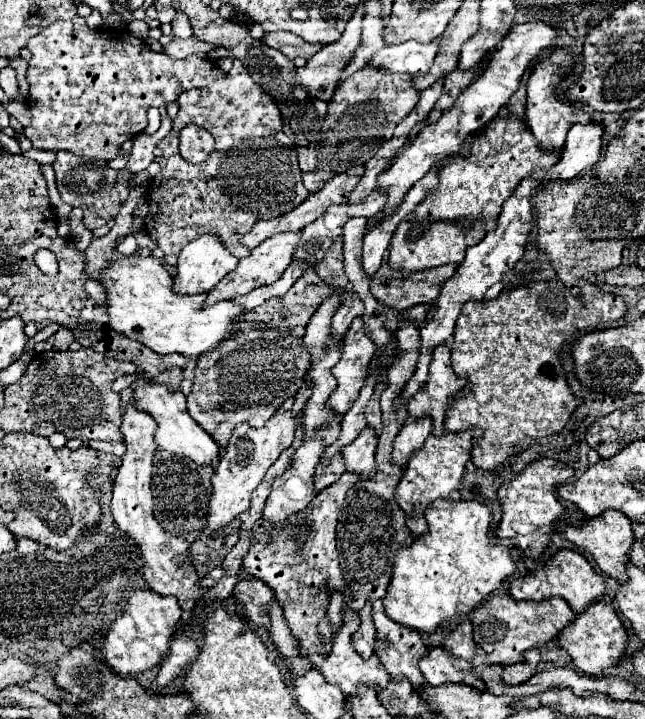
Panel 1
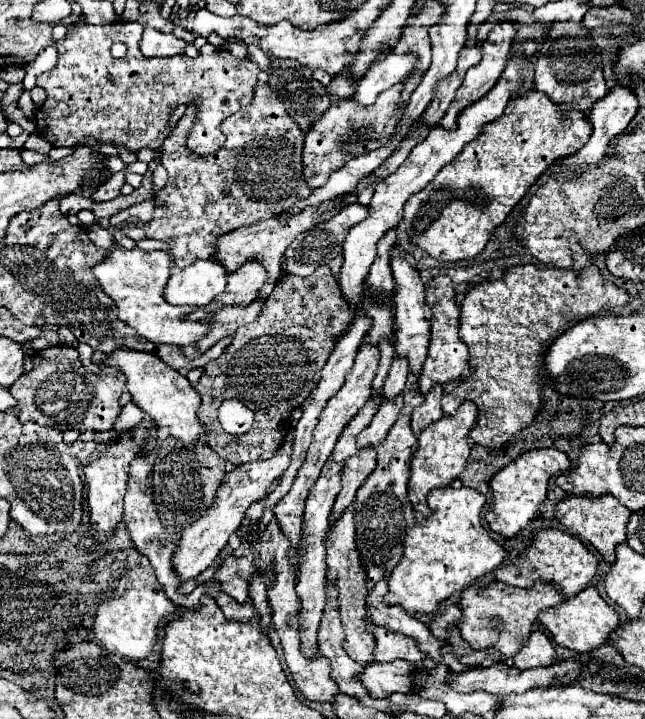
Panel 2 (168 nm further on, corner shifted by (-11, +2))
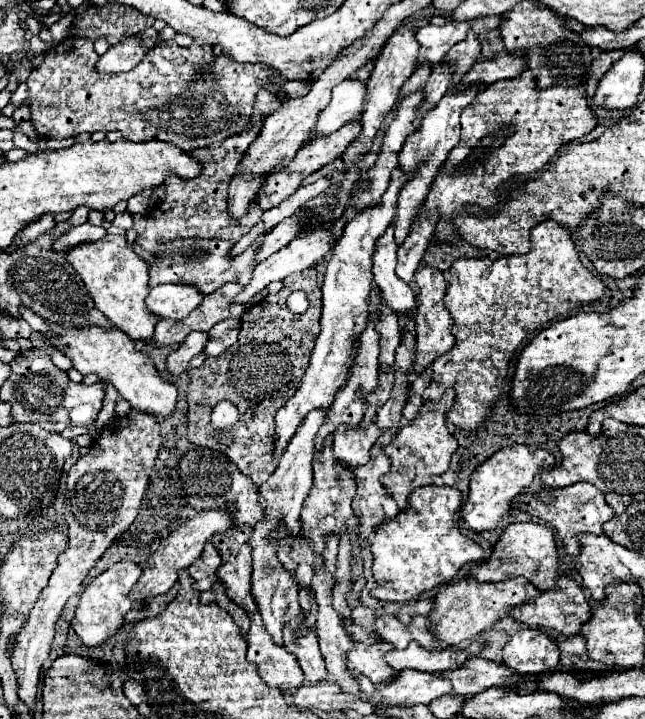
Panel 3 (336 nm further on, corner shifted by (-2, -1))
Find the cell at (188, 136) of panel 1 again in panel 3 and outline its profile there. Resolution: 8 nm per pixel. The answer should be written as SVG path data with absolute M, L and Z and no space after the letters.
M68 37L54 45L44 55L44 61L30 73L26 79L30 97L30 121L42 137L68 139L80 133L120 131L122 137L130 141L168 141L190 153L216 141L224 141L226 137L232 137L232 133L242 133L242 129L246 129L246 125L252 121L254 97L262 85L272 85L272 93L284 93L284 79L278 71L266 65L230 61L226 53L214 53L206 41L192 41L190 47L180 47L176 41L172 41L172 45L156 45L140 65L126 73L98 73L94 67L98 59L93 41Z

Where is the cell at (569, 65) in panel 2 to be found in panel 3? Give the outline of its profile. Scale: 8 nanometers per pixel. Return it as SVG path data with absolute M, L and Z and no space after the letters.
M524 1L510 9L510 13L502 15L502 23L498 27L502 43L508 51L524 49L528 55L528 69L536 73L538 89L548 89L552 85L578 87L588 77L588 69L592 63L592 51L584 45L582 37L570 29L566 29L550 9L540 7L532 1Z

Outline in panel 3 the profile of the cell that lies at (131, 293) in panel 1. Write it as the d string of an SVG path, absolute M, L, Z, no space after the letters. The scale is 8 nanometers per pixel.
M106 235L98 241L80 243L68 249L66 261L76 269L80 279L84 281L94 305L130 339L150 339L154 333L154 325L158 317L152 317L146 311L146 295L148 295L148 263L140 259L134 249L126 243L122 235Z

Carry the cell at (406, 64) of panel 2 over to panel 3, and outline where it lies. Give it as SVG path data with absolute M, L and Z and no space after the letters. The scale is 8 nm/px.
M342 81L342 85L336 85L332 91L330 105L322 113L318 113L314 133L306 139L306 143L312 141L314 137L330 135L350 119L360 117L364 109L364 97L366 83L362 81Z

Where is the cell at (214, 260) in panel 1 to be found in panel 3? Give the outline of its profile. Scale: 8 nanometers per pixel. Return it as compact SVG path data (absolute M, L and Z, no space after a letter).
M156 285L146 297L146 309L160 319L186 319L202 301L202 293L192 285Z

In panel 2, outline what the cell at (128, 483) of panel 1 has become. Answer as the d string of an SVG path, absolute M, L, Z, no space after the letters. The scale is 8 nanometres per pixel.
M141 452L141 454L131 462L131 466L129 466L129 482L127 482L127 492L125 492L123 520L125 520L125 524L127 524L127 530L129 530L129 534L131 534L133 542L135 542L135 546L137 546L137 550L139 550L141 554L145 554L145 556L149 558L151 566L155 568L155 576L157 576L157 580L161 582L163 590L167 592L167 598L169 598L171 602L175 602L177 606L181 606L181 608L199 610L199 606L201 606L199 600L201 600L203 596L213 596L213 598L217 600L217 604L223 608L223 612L227 614L227 618L231 616L231 618L235 618L235 620L251 620L253 614L255 614L251 602L247 602L247 604L241 606L241 604L237 604L237 602L229 596L229 604L225 604L225 592L223 592L221 588L193 590L191 594L181 594L181 592L179 592L181 578L177 576L177 572L175 572L175 568L173 568L173 564L171 564L171 558L173 558L173 554L175 554L175 550L177 550L177 542L175 542L173 536L163 528L163 524L161 524L161 520L159 520L157 504L155 504L153 492L151 492L151 472L153 472L151 460L149 460L147 454Z

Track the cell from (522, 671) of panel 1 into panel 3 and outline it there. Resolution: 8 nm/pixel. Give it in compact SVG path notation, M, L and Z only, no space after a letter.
M522 629L506 643L504 663L522 675L544 673L560 663L560 649L550 635L538 629Z

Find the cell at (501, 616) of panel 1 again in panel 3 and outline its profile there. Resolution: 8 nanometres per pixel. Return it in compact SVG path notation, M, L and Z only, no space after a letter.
M464 577L460 581L446 583L438 589L434 597L432 611L428 615L430 633L444 645L456 647L458 643L480 635L484 629L492 627L494 621L504 617L512 605L526 603L534 599L540 591L526 579L506 579L502 583L480 583L474 577Z

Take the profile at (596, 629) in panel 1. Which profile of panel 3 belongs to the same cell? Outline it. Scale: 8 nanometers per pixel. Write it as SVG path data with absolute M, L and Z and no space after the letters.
M558 577L554 589L540 593L534 601L526 601L522 605L516 605L514 609L510 609L510 617L514 617L520 623L526 623L530 627L554 629L564 635L576 635L576 633L580 633L582 623L590 619L590 605L588 605L588 599L584 597L582 587L574 579Z

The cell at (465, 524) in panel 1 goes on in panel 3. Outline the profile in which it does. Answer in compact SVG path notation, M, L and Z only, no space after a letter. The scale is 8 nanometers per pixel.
M426 485L408 497L408 507L394 519L384 519L370 535L370 549L374 553L376 587L372 597L382 601L414 601L420 593L440 587L456 577L460 567L480 563L484 549L472 539L460 535L452 523L462 505L462 493L456 487Z

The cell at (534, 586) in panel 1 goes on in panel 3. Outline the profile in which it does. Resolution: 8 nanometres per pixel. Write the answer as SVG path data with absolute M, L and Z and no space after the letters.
M510 523L492 547L492 555L478 565L470 567L472 577L478 581L506 581L512 577L526 577L536 589L548 591L556 585L558 577L558 549L554 535L546 525L540 523Z

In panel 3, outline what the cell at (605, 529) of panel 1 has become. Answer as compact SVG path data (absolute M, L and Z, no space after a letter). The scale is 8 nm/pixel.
M576 483L566 489L548 489L546 487L546 489L540 489L538 493L520 493L514 499L512 507L516 507L516 505L524 513L530 513L532 517L542 519L546 525L556 529L568 555L578 555L578 551L580 551L580 543L576 539L576 533L588 531L588 533L602 535L604 533L602 525L614 517L614 509L604 501L604 495L590 483Z

